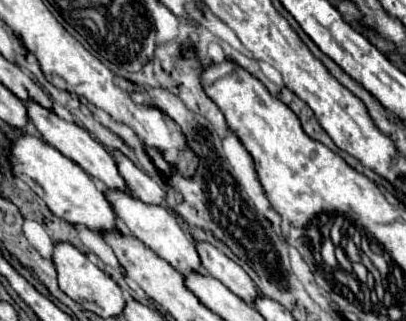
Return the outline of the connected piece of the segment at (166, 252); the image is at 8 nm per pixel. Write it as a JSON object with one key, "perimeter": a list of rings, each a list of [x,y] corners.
{"perimeter":[[[105,189],[105,199],[111,203],[115,215],[127,225],[129,233],[139,237],[139,241],[143,241],[149,249],[155,249],[155,253],[159,253],[159,257],[163,257],[173,269],[177,269],[179,273],[189,273],[191,269],[195,269],[195,271],[201,269],[201,261],[199,261],[199,255],[195,253],[193,239],[183,233],[183,229],[179,227],[177,219],[169,213],[169,209],[165,209],[161,205],[143,203],[141,199],[133,197],[131,193],[119,191],[119,189]]]}

